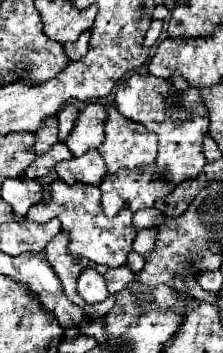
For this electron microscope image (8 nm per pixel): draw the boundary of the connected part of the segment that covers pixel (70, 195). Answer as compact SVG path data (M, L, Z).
M61 180L51 182L51 200L39 202L27 212L27 220L47 222L51 218L59 218L63 224L63 232L71 236L69 252L75 256L83 256L95 264L103 264L109 268L123 266L127 262L127 254L131 252L131 244L137 236L133 226L133 212L121 210L115 218L107 218L101 210L101 190L89 184L65 184Z

